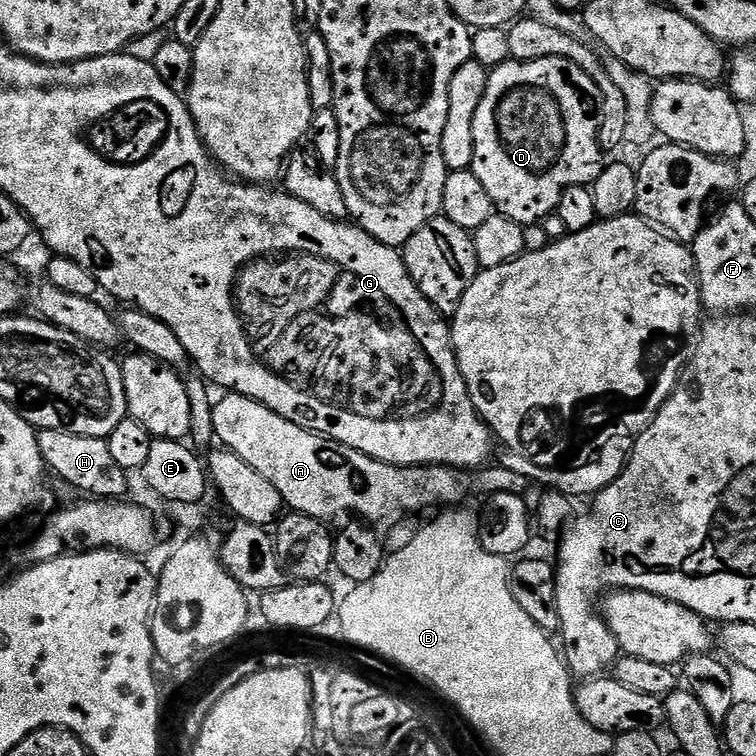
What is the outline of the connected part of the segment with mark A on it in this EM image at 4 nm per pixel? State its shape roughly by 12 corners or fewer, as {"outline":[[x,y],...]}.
{"outline":[[262,402],[212,405],[217,441],[292,512],[364,522],[460,506],[467,471],[401,466]]}

